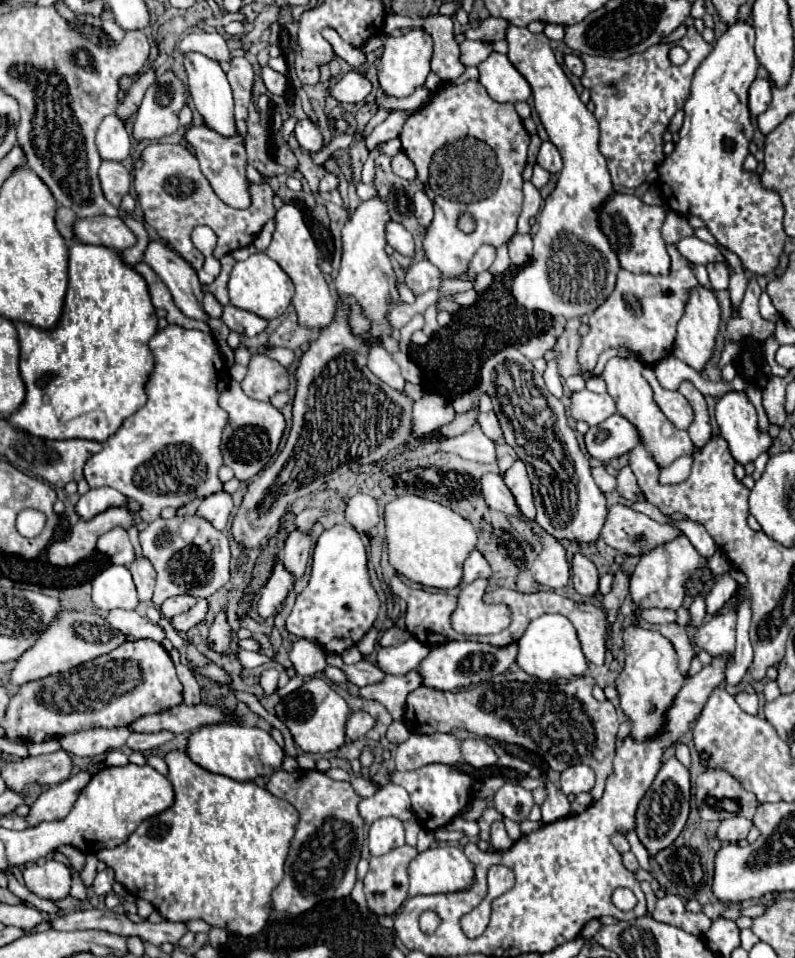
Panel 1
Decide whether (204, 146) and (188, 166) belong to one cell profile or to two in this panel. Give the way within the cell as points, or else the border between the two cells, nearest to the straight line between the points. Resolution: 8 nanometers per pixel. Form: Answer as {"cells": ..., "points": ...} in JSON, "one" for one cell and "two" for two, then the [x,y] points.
{"cells":"two","points":[[185,143],[197,155],[205,178],[211,184],[215,194],[227,206],[236,209],[249,208],[252,204],[251,184]]}

